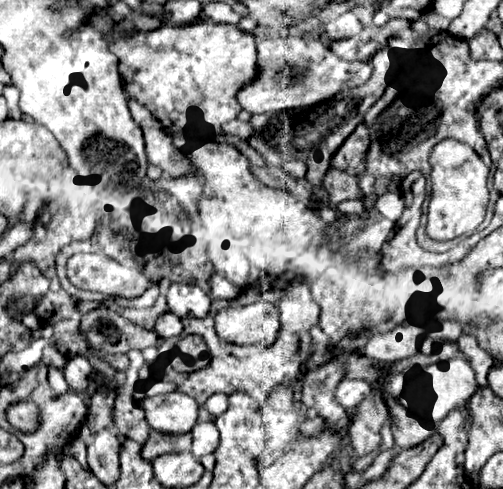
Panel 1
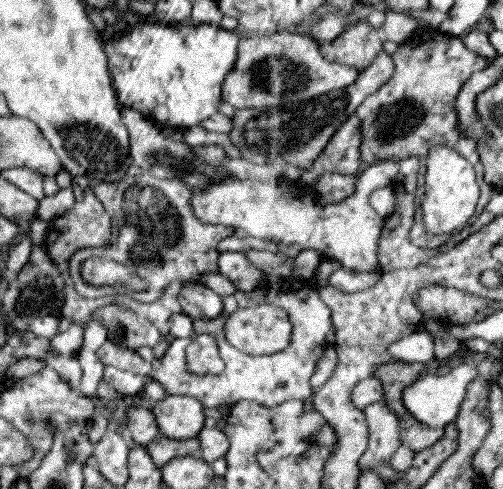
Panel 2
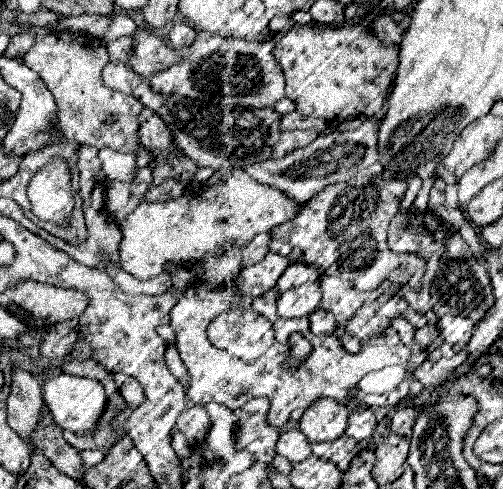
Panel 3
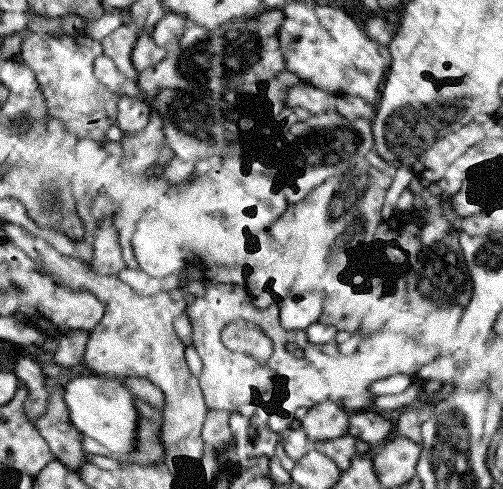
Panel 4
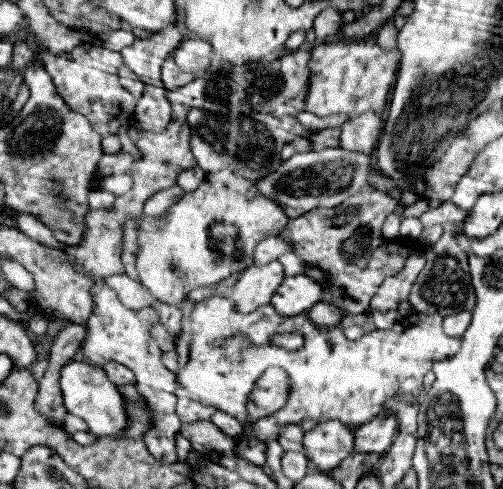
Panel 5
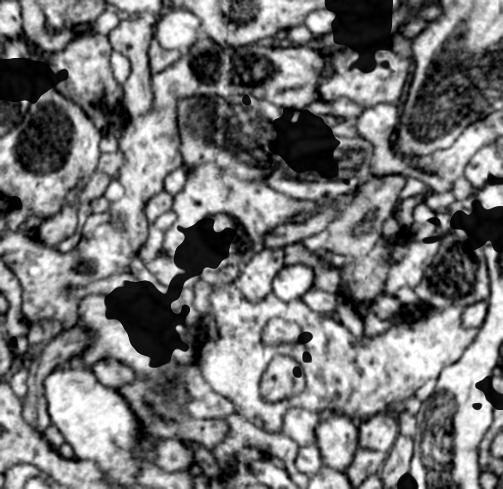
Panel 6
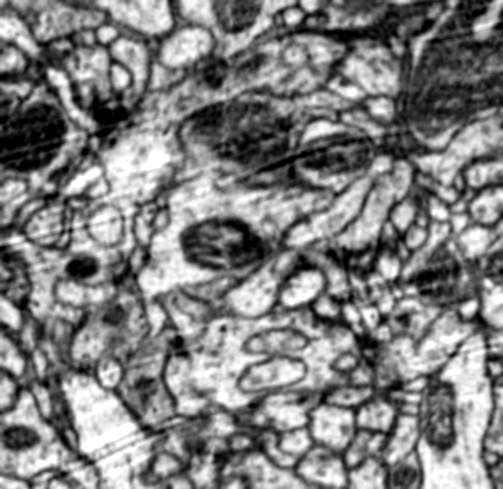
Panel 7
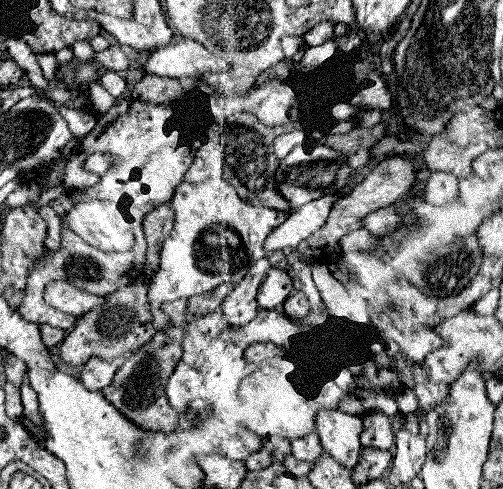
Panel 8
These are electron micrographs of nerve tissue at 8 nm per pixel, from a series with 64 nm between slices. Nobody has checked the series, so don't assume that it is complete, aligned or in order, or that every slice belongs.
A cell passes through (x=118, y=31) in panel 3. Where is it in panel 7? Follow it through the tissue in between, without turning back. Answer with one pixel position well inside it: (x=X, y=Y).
(x=106, y=34)

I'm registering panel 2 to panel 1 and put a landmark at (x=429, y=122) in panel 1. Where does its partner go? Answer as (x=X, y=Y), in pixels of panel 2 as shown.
(x=418, y=120)

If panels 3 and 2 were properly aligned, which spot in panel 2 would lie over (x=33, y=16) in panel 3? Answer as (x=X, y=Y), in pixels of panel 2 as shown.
(x=469, y=16)

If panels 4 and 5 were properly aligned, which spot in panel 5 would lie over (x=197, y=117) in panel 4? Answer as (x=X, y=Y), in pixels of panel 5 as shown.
(x=216, y=133)

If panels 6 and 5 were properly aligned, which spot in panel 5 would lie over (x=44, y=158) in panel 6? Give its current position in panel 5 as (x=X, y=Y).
(x=31, y=148)

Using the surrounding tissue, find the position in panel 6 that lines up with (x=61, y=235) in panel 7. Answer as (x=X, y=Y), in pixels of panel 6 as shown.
(x=70, y=238)

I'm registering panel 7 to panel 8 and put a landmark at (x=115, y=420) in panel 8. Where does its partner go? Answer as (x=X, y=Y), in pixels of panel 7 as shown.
(x=129, y=413)

